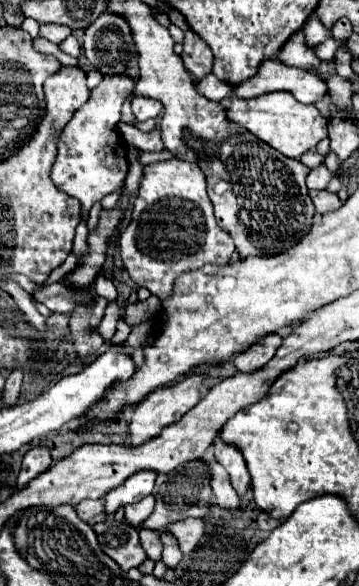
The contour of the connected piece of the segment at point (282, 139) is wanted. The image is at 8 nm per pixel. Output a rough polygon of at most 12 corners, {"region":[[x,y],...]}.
{"region":[[284,91],[230,97],[226,115],[300,159],[328,135],[314,105]]}

